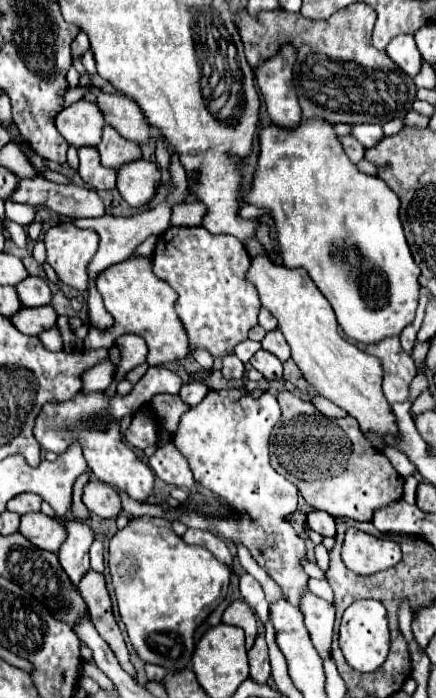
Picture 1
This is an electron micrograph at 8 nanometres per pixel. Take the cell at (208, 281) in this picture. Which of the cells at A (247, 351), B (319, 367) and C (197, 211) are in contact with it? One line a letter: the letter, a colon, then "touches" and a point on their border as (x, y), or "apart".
A: touches (238, 343)
B: touches (251, 283)
C: touches (185, 226)

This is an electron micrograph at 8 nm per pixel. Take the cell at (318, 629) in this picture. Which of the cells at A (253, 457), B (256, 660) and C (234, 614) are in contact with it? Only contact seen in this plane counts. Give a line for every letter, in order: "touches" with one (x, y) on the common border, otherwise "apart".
A: touches (301, 598)
B: apart
C: apart

